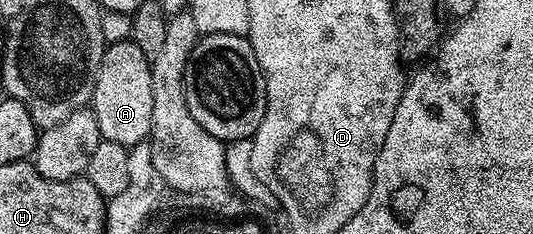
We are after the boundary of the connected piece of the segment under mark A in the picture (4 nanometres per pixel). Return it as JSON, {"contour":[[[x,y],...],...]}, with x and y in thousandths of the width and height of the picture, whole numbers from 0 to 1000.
{"contour":[[[246,162],[197,197],[169,466],[184,500],[184,551],[193,603],[214,603],[244,632],[272,607],[283,581],[289,483],[285,278],[281,244],[266,226],[266,209],[259,209]]]}

